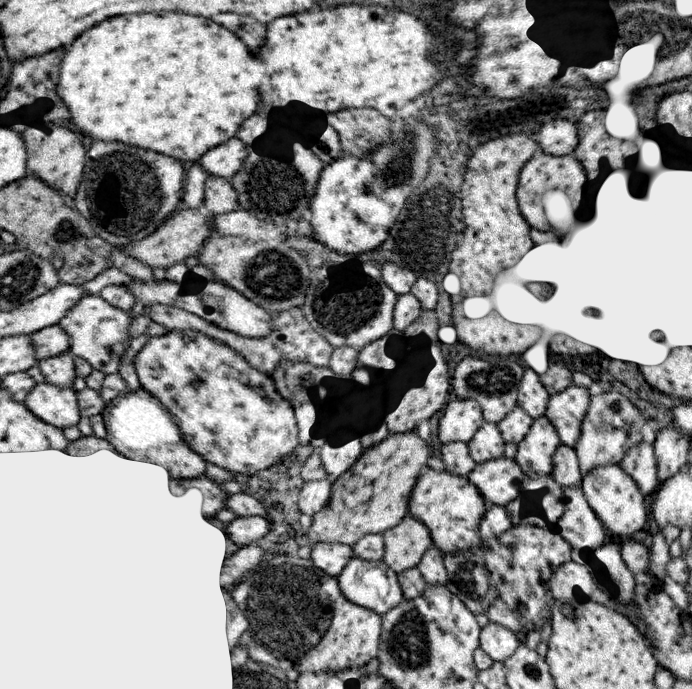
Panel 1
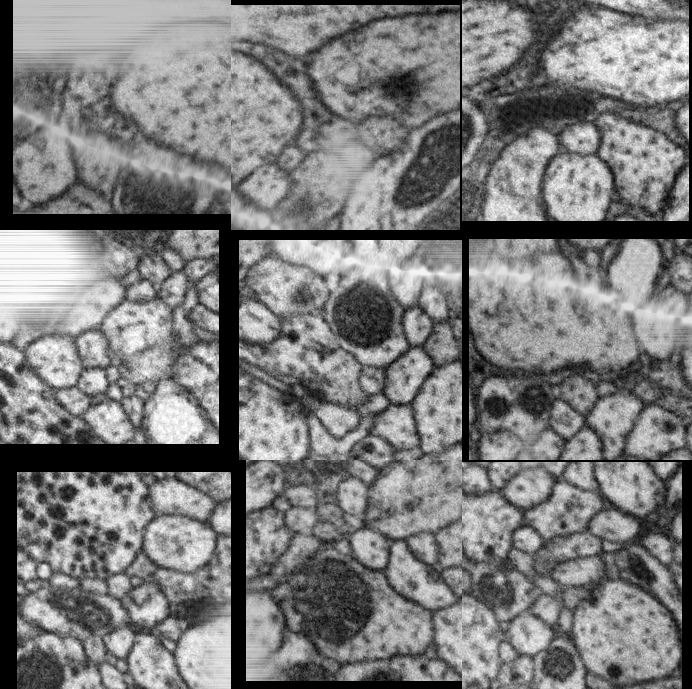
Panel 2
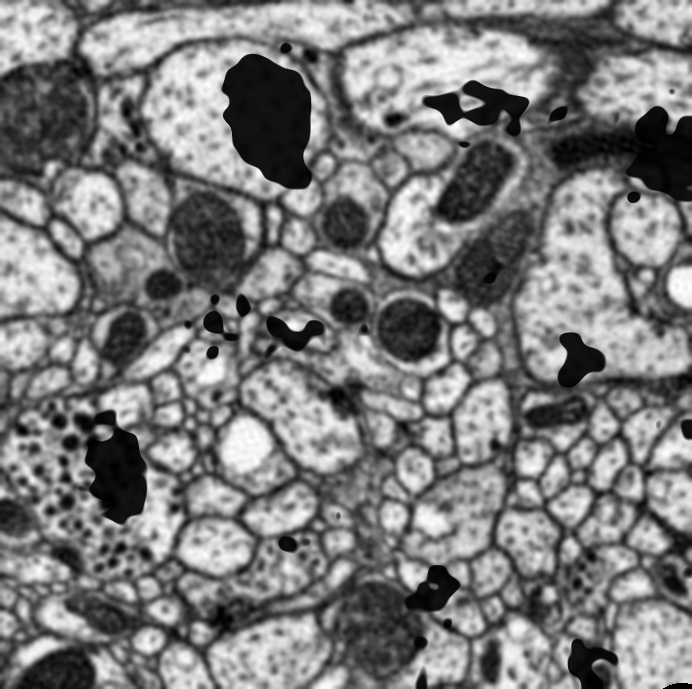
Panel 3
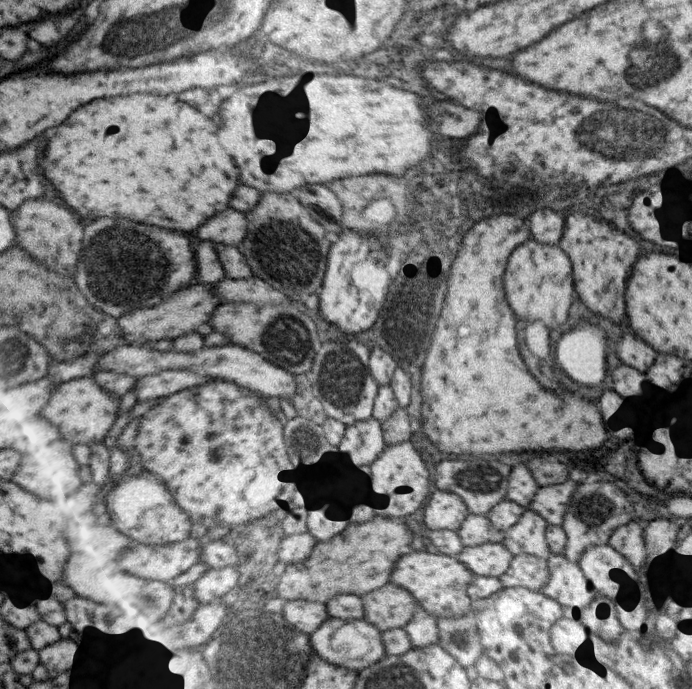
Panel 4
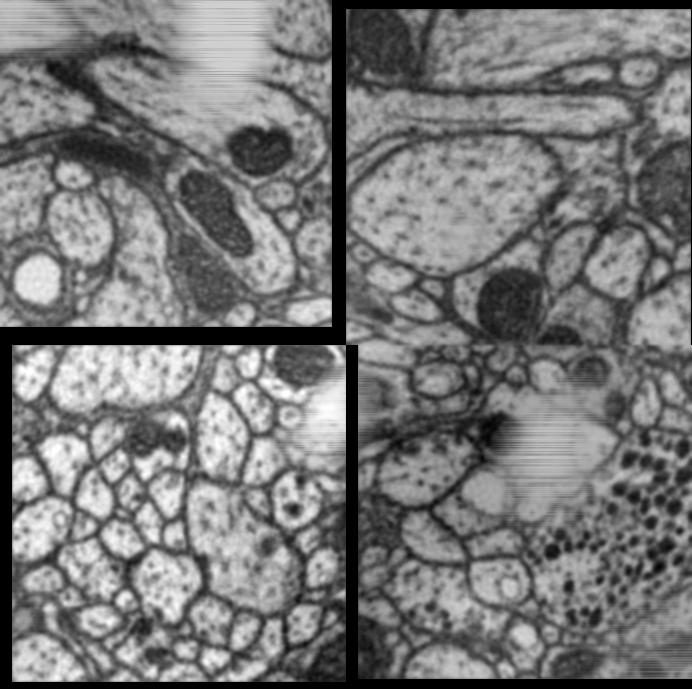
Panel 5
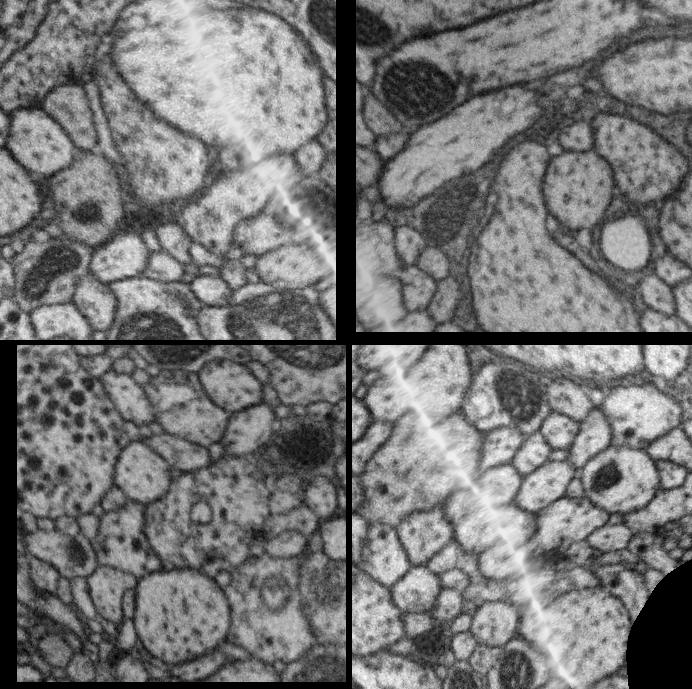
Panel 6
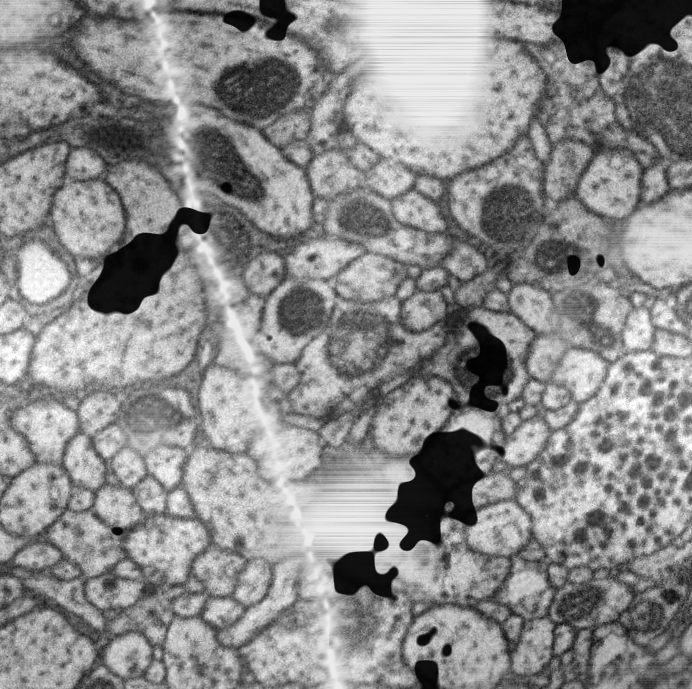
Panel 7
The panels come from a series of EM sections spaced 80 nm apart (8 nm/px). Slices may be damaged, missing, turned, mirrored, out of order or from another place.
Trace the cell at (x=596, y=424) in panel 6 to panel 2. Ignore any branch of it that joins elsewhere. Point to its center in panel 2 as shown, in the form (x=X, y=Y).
(x=584, y=450)

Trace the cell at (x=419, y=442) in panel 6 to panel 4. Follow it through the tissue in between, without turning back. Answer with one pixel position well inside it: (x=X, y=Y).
(x=358, y=561)

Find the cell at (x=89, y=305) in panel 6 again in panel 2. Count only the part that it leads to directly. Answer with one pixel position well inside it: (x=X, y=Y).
(x=92, y=347)

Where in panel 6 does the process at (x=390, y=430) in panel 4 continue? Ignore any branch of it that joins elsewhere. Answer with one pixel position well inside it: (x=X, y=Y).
(x=442, y=307)

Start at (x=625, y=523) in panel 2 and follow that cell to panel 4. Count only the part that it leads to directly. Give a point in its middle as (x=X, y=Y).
(x=567, y=586)

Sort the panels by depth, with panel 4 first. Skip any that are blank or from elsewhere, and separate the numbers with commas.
4, 1, 3, 2, 5, 7, 6

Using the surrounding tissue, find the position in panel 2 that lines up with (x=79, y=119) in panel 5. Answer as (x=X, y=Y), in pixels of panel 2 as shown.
(x=573, y=74)

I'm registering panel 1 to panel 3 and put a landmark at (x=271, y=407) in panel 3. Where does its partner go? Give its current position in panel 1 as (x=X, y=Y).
(x=178, y=391)

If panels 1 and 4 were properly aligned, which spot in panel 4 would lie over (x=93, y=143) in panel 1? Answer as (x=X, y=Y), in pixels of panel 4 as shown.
(x=92, y=216)

